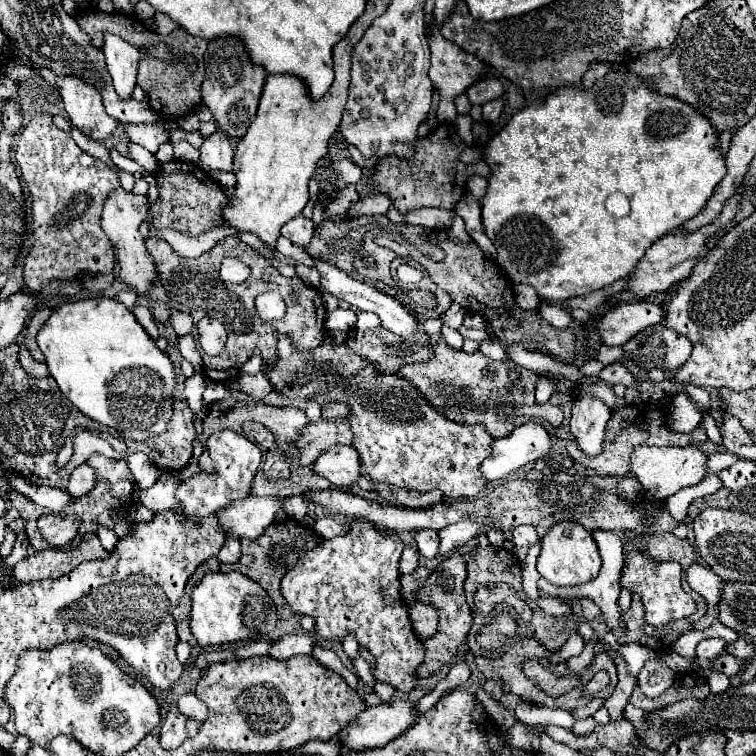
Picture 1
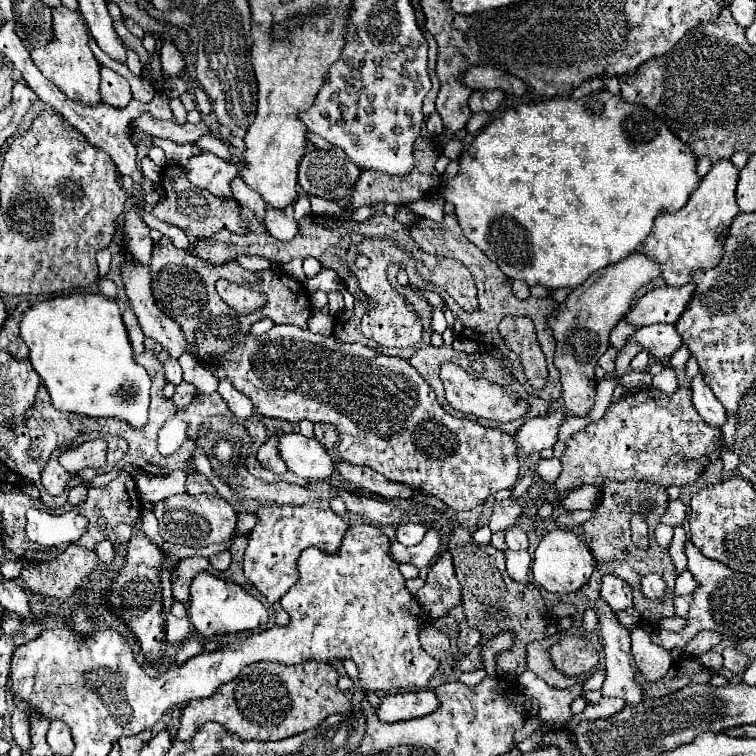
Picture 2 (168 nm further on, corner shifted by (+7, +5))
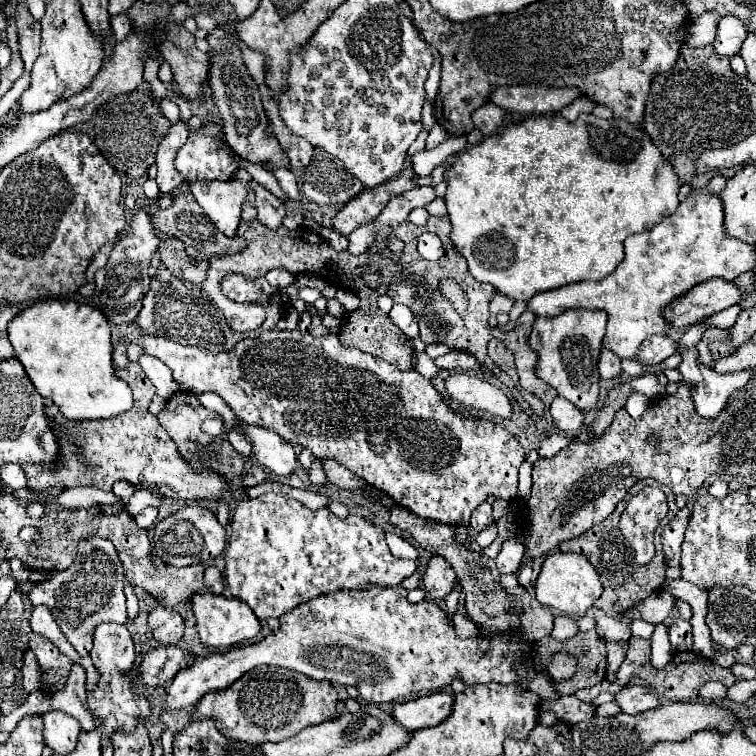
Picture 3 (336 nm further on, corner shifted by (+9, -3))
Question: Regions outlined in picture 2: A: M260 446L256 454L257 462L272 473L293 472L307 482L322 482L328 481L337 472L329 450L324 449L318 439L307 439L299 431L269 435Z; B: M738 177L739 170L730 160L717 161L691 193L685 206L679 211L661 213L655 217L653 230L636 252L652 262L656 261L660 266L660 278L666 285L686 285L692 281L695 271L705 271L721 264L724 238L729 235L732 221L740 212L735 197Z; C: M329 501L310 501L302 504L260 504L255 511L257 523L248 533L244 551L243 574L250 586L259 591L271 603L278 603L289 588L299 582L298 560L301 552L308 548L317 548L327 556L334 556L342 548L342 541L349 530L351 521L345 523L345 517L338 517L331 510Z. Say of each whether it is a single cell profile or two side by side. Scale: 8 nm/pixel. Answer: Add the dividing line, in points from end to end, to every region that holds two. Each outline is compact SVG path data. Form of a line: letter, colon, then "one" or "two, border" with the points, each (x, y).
A: two, border (280, 433), (276, 442), (277, 452), (288, 471)
B: one
C: one

